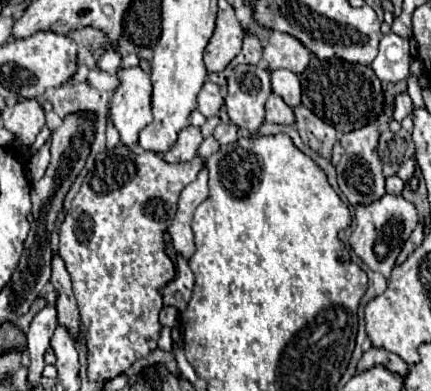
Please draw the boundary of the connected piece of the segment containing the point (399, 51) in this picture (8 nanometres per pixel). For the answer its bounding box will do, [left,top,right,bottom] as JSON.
[372,33,410,81]

